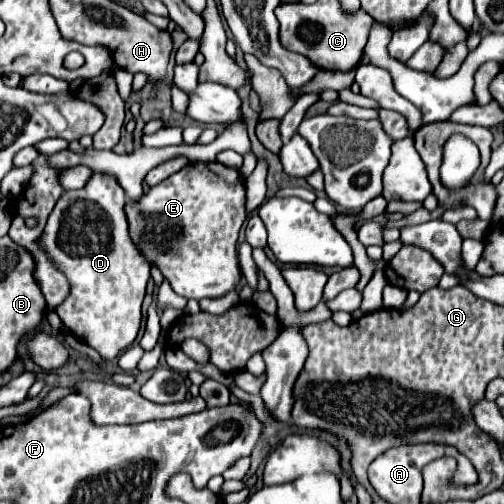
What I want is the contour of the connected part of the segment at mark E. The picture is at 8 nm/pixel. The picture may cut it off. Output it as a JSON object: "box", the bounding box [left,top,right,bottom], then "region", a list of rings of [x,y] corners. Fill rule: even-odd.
{"box":[127,162,245,298],"region":[[[193,162],[175,172],[171,178],[153,186],[139,204],[127,200],[129,234],[143,250],[149,262],[155,262],[161,274],[169,280],[175,294],[185,298],[221,298],[235,290],[241,282],[241,268],[237,258],[237,230],[243,224],[245,212],[245,180],[239,170],[231,170],[219,162]]]}

